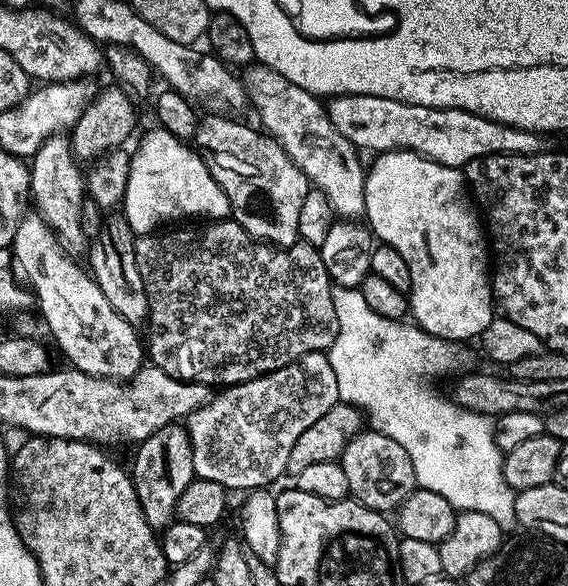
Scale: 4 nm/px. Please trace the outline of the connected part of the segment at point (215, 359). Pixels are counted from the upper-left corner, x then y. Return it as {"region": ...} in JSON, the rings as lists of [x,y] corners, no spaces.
{"region":[[[214,220],[203,226],[206,226],[203,230],[178,230],[182,228],[174,228],[171,229],[174,230],[171,234],[155,232],[135,237],[136,264],[140,268],[140,276],[144,280],[148,309],[150,309],[148,317],[148,327],[150,326],[148,358],[153,365],[159,366],[164,372],[168,372],[168,376],[179,378],[181,382],[199,382],[211,388],[225,388],[247,382],[253,378],[259,378],[265,374],[277,375],[280,368],[300,360],[300,356],[305,354],[329,351],[330,345],[334,343],[338,335],[338,325],[336,324],[336,310],[332,304],[334,294],[332,283],[324,268],[324,260],[319,247],[310,246],[301,240],[285,248],[271,246],[251,238],[246,229],[233,220]]]}

